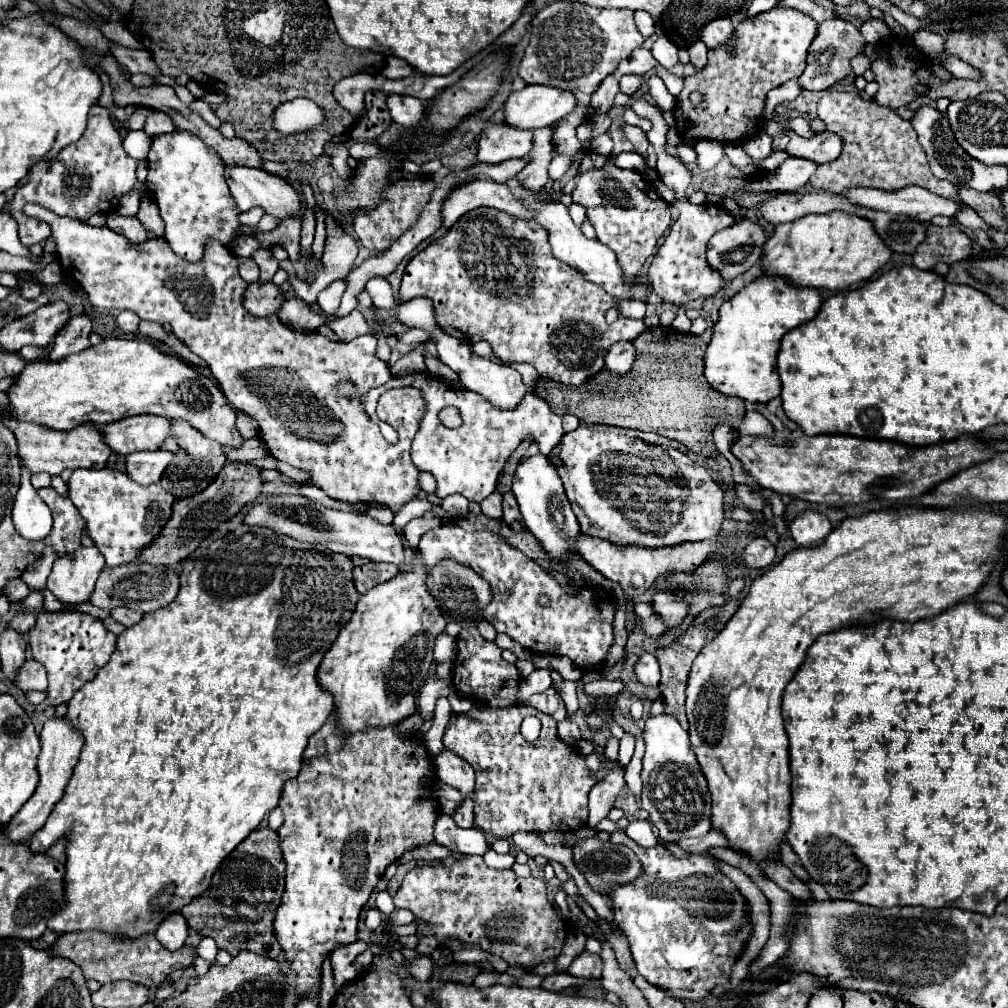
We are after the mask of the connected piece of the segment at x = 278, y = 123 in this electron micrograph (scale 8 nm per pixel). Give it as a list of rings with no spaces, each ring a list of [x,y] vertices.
[[[307,97],[285,101],[273,113],[273,127],[281,131],[281,135],[297,135],[313,131],[323,121],[325,121],[325,111]]]

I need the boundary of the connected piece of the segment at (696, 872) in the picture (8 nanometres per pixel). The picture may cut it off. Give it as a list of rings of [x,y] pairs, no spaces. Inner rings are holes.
[[[625,831],[611,833],[611,843],[629,845],[643,865],[643,871],[635,881],[615,889],[609,895],[609,907],[615,913],[615,923],[629,939],[639,975],[643,975],[649,983],[663,987],[667,995],[675,999],[705,999],[715,985],[725,985],[729,981],[737,953],[741,953],[741,945],[745,945],[751,937],[753,929],[747,899],[721,871],[713,867],[713,857],[707,853],[675,859],[665,845],[659,843],[657,847],[641,847],[631,841]]]

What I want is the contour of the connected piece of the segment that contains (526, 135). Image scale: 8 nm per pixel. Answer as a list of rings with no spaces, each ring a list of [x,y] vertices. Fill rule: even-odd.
[[[491,123],[479,137],[477,161],[501,163],[507,159],[523,157],[531,149],[531,139],[533,133],[529,133],[529,129],[517,129],[507,123]]]

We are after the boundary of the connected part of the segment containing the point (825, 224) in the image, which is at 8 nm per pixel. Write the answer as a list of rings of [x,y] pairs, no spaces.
[[[815,213],[775,227],[763,249],[763,267],[767,275],[783,275],[799,287],[845,289],[869,279],[891,257],[891,249],[879,237],[873,221],[843,213]]]

